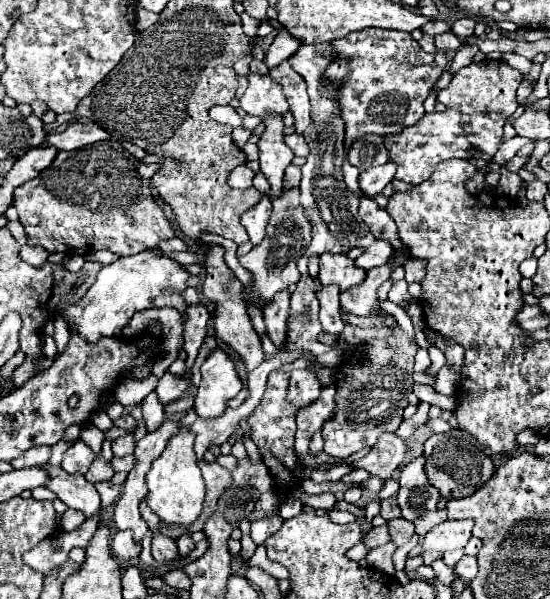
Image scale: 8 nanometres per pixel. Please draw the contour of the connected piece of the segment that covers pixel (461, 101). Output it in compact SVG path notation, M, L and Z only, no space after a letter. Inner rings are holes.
M486 59L482 63L472 63L464 69L460 69L450 85L438 93L438 101L442 101L446 107L456 109L462 113L462 129L468 137L468 141L478 147L484 155L494 157L498 147L502 145L502 127L504 121L518 109L516 101L516 89L522 81L522 73L514 67L510 67L506 61L492 61Z

